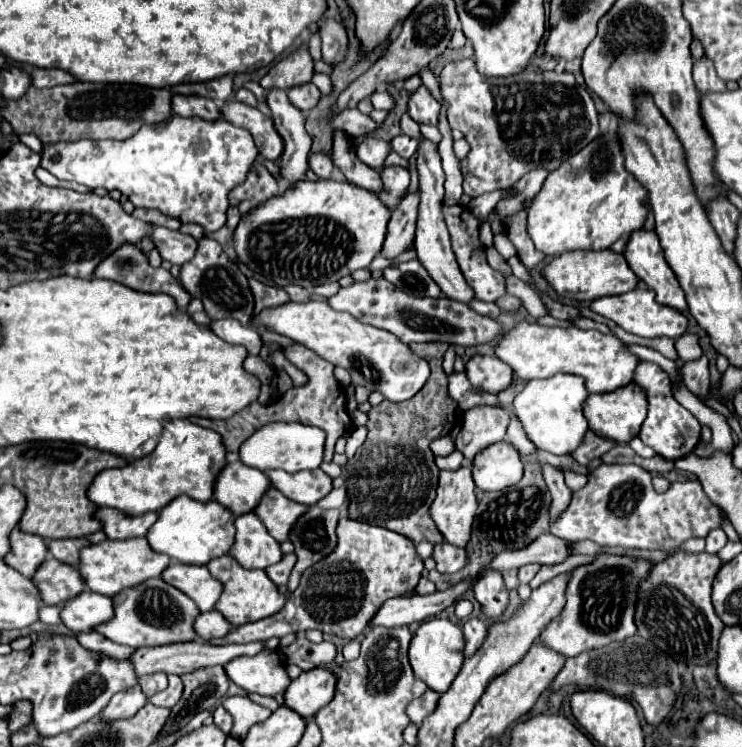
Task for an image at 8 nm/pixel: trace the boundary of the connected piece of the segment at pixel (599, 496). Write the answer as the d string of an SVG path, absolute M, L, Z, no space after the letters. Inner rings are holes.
M600 465L588 473L588 483L580 491L572 493L568 507L550 523L550 533L570 539L582 541L592 539L600 545L610 547L628 547L628 549L676 549L684 541L692 537L706 537L710 529L722 525L720 509L706 499L702 485L696 479L676 481L670 485L666 493L656 493L652 487L652 475L638 465Z

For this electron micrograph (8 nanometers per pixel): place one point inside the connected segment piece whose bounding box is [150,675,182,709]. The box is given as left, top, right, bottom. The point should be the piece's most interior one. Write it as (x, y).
(169, 697)

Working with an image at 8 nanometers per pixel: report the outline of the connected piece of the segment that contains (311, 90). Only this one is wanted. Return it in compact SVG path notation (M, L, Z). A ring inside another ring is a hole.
M306 83L306 85L298 85L298 87L290 87L288 89L288 99L302 111L312 109L318 99L320 99L320 91L314 83Z

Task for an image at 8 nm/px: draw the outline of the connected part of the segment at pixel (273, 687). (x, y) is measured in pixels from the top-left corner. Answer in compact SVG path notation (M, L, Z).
M262 651L256 657L238 657L232 659L226 667L226 675L248 693L260 695L278 695L284 693L290 685L290 677L276 651Z

